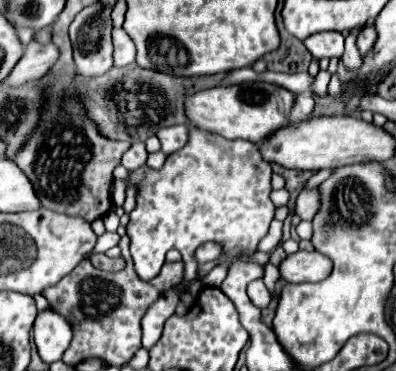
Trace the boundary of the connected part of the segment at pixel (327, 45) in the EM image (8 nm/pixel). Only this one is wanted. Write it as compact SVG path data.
M324 31L314 33L304 41L306 49L312 53L314 59L322 57L342 57L344 53L344 35L338 31Z

